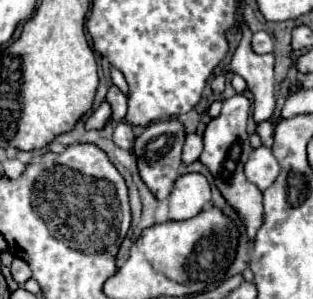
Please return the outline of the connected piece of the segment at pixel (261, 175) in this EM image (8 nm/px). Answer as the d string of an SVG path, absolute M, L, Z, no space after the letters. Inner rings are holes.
M259 146L251 152L249 162L245 164L245 176L249 182L253 182L261 192L267 190L275 178L279 176L279 162L271 154L269 148Z

